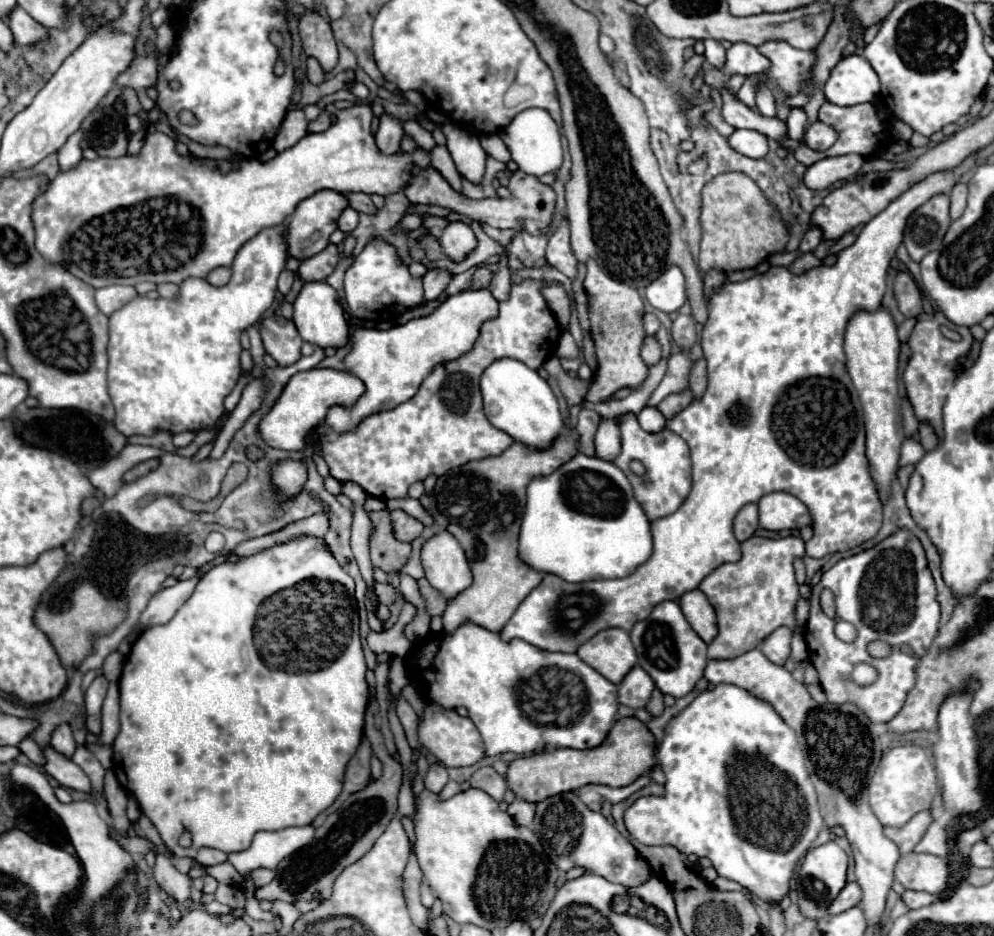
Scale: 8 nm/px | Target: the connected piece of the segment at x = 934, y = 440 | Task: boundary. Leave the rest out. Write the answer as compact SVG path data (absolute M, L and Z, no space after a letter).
M922 423L922 425L920 425L918 441L920 441L920 445L924 447L924 451L932 451L932 449L938 445L938 437L936 437L934 429L932 429L930 425L926 425L926 423Z

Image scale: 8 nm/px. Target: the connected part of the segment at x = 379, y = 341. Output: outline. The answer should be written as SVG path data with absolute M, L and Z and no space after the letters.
M478 289L478 291L460 291L460 293L456 293L456 295L450 295L432 315L420 317L420 319L412 319L412 321L408 321L406 325L396 325L396 327L386 329L386 331L380 331L380 329L364 329L364 327L354 329L354 331L350 333L350 343L352 343L352 347L350 347L348 355L344 357L344 367L346 367L346 371L348 371L350 375L358 377L358 379L364 383L366 391L364 391L364 393L358 397L358 401L356 401L354 405L350 405L350 407L332 405L332 407L328 409L328 415L326 415L324 423L320 423L314 431L308 433L308 437L306 437L306 443L308 443L308 445L306 445L304 453L308 453L308 451L320 453L320 443L322 443L332 431L342 431L342 433L346 433L346 431L354 429L362 419L366 419L366 415L372 415L372 413L378 413L378 411L390 411L390 409L394 409L396 405L400 405L400 403L404 403L406 399L410 399L410 397L418 391L418 387L420 387L420 383L424 381L424 377L426 377L438 363L446 363L446 361L452 361L452 359L456 359L456 357L468 353L468 351L474 347L476 339L478 339L480 325L482 325L486 319L492 319L492 317L496 317L496 315L498 315L498 301L492 297L492 293L490 293L488 289Z

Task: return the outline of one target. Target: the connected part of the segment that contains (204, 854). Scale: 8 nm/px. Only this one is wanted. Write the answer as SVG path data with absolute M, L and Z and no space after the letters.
M202 847L202 849L198 849L196 861L198 861L200 865L204 865L204 867L210 867L210 865L218 865L218 863L224 863L224 861L226 861L226 853L224 853L224 851L218 851L218 849Z

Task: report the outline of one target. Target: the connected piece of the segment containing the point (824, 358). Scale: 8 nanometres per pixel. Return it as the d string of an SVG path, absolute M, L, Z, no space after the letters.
M970 155L962 165L958 165L952 171L946 173L932 173L928 175L924 181L916 183L914 187L910 187L906 193L902 193L898 199L894 199L882 213L878 213L872 221L868 221L862 229L862 233L856 237L856 241L842 249L838 253L838 261L828 267L828 265L820 265L810 269L804 275L792 275L786 267L772 267L766 275L756 275L748 281L740 281L740 283L726 283L722 287L720 293L714 293L710 303L708 303L708 323L704 325L704 333L702 333L702 349L704 349L704 357L708 363L708 389L704 393L702 399L694 399L686 409L682 409L674 419L670 419L666 423L666 427L674 433L678 433L690 447L690 455L692 455L692 491L688 495L688 499L682 503L682 507L668 517L656 519L652 521L652 539L654 539L654 553L652 557L640 565L630 577L624 579L596 579L596 581L582 581L582 583L568 583L556 575L544 575L544 579L540 581L540 585L530 591L530 595L518 605L518 609L514 611L514 615L510 617L510 621L506 623L506 627L502 629L500 637L502 641L510 641L510 639L522 639L542 651L550 651L550 653L576 653L578 647L586 641L590 641L598 631L610 629L610 627L620 627L624 631L630 631L634 627L634 623L646 619L646 615L650 615L650 611L662 603L662 601L676 601L680 599L682 593L692 591L698 587L698 583L710 575L710 571L714 571L716 567L724 565L724 563L734 563L740 559L740 543L736 541L734 533L732 533L732 521L734 515L746 505L746 503L758 503L764 495L772 493L772 491L786 491L794 497L798 497L802 503L806 503L806 507L810 509L812 517L814 517L814 537L810 539L810 543L806 543L806 555L810 557L824 557L826 553L836 553L836 551L848 551L858 547L860 543L872 539L880 525L882 525L882 501L880 501L880 493L876 489L876 483L870 475L870 463L866 459L866 433L864 433L864 419L862 419L862 405L858 399L858 393L854 391L854 385L850 383L850 375L846 371L846 357L842 353L842 341L844 341L844 331L846 331L846 323L848 319L860 311L860 309L868 309L874 311L880 307L882 303L882 295L886 291L886 273L890 267L890 259L894 257L898 245L902 243L902 231L906 227L906 219L908 215L918 209L922 203L926 203L932 195L938 193L950 193L952 187L956 185L958 177L968 171L974 165L974 155Z

